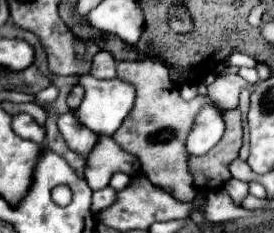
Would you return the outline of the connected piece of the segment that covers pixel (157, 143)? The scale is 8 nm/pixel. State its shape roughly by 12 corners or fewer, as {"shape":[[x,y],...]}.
{"shape":[[155,59],[121,61],[135,105],[117,145],[175,199],[195,199],[185,137],[185,101]]}

